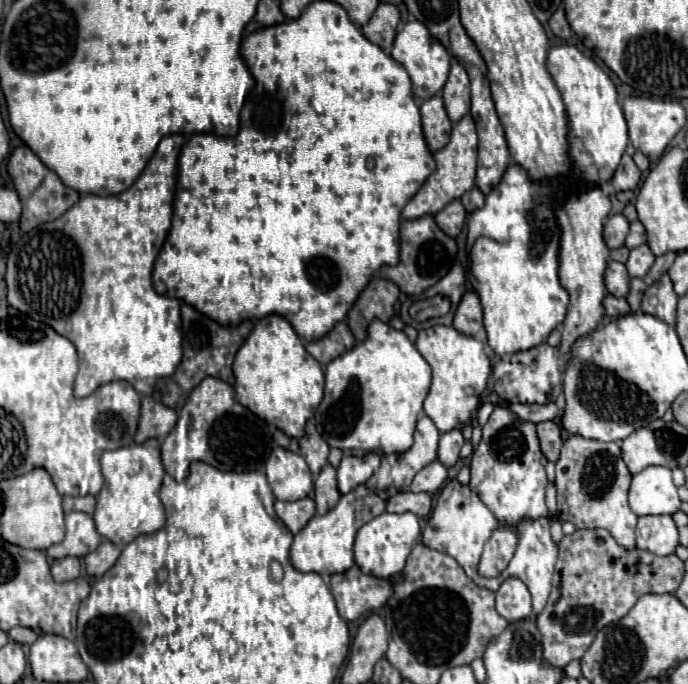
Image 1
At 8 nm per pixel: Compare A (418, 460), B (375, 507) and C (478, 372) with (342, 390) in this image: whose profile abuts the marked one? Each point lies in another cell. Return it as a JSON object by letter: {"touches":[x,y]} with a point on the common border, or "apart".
{"A":{"touches":[412,443]},"B":"apart","C":{"touches":[431,374]}}

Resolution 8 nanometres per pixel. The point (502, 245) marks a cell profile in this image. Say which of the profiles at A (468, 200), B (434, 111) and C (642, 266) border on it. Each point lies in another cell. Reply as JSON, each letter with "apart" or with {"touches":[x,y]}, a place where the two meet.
{"A":{"touches":[483,204]},"B":"apart","C":"apart"}

